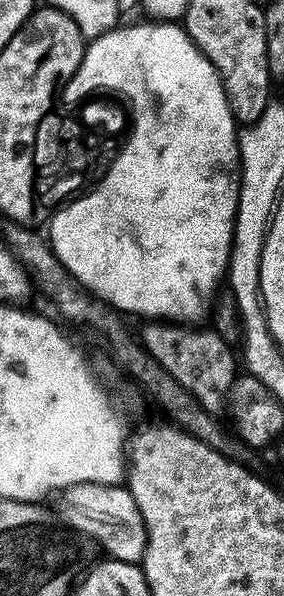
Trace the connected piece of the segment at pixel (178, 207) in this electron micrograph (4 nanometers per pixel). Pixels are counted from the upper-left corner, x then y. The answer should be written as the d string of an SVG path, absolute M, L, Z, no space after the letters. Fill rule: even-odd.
M171 21L142 22L136 27L116 26L103 34L100 39L90 40L86 44L83 60L77 73L73 73L73 77L67 82L66 89L63 90L62 97L78 97L78 95L83 95L83 91L91 91L91 87L119 87L119 91L127 91L127 95L135 99L135 135L131 135L131 143L127 151L123 151L123 159L115 163L115 171L107 175L107 183L103 183L103 187L72 198L51 216L49 242L63 268L83 286L84 291L102 301L108 308L116 312L124 311L127 315L140 315L141 318L147 319L143 321L166 321L171 325L199 325L202 324L199 322L206 315L208 318L212 314L213 300L220 294L231 266L231 244L235 241L235 218L239 212L239 184L241 182L237 131L235 135L237 124L231 116L227 94L223 92L223 80L215 72L215 66L191 42L186 30Z

